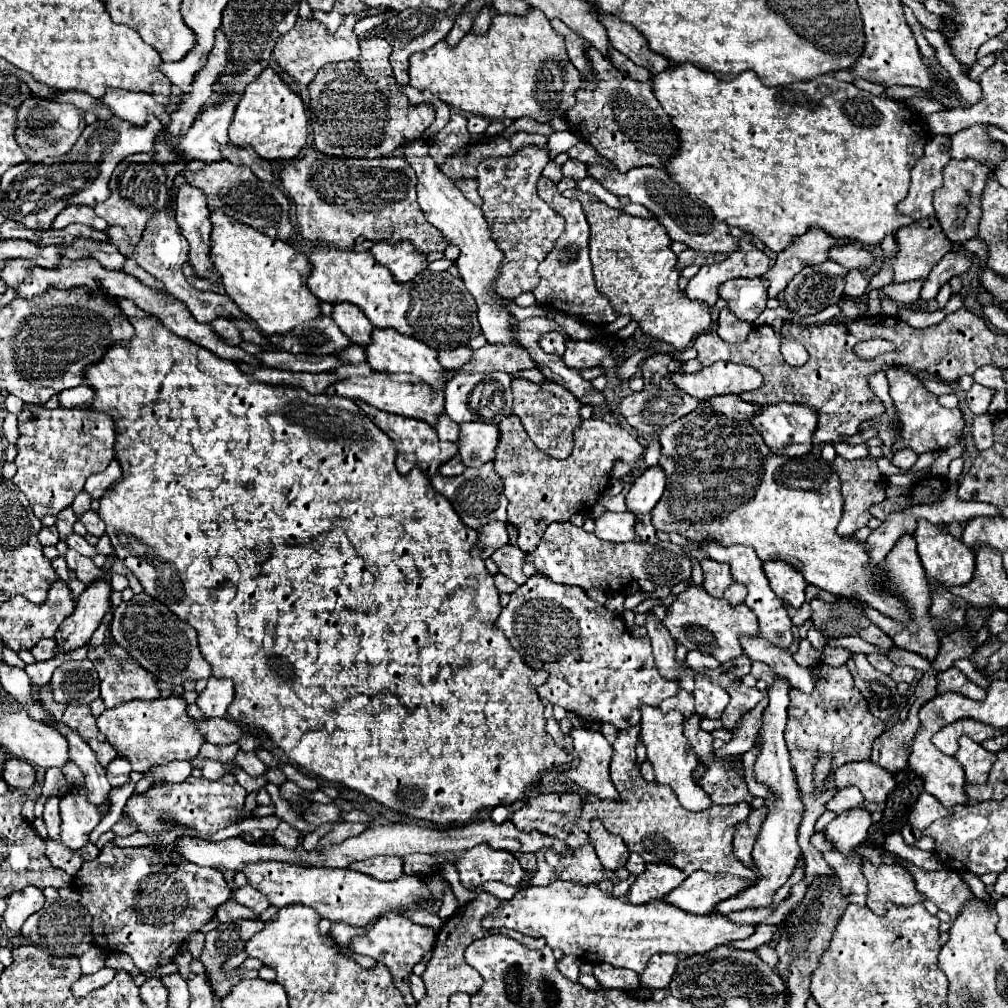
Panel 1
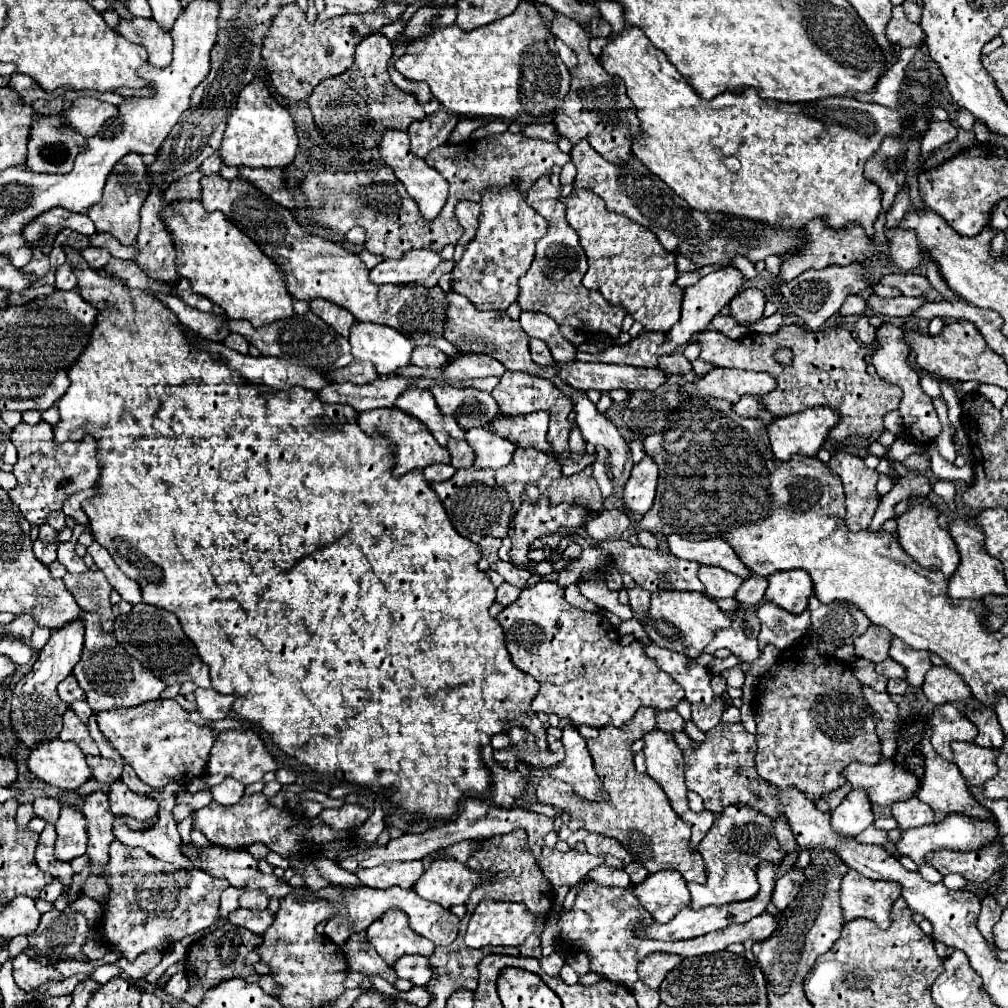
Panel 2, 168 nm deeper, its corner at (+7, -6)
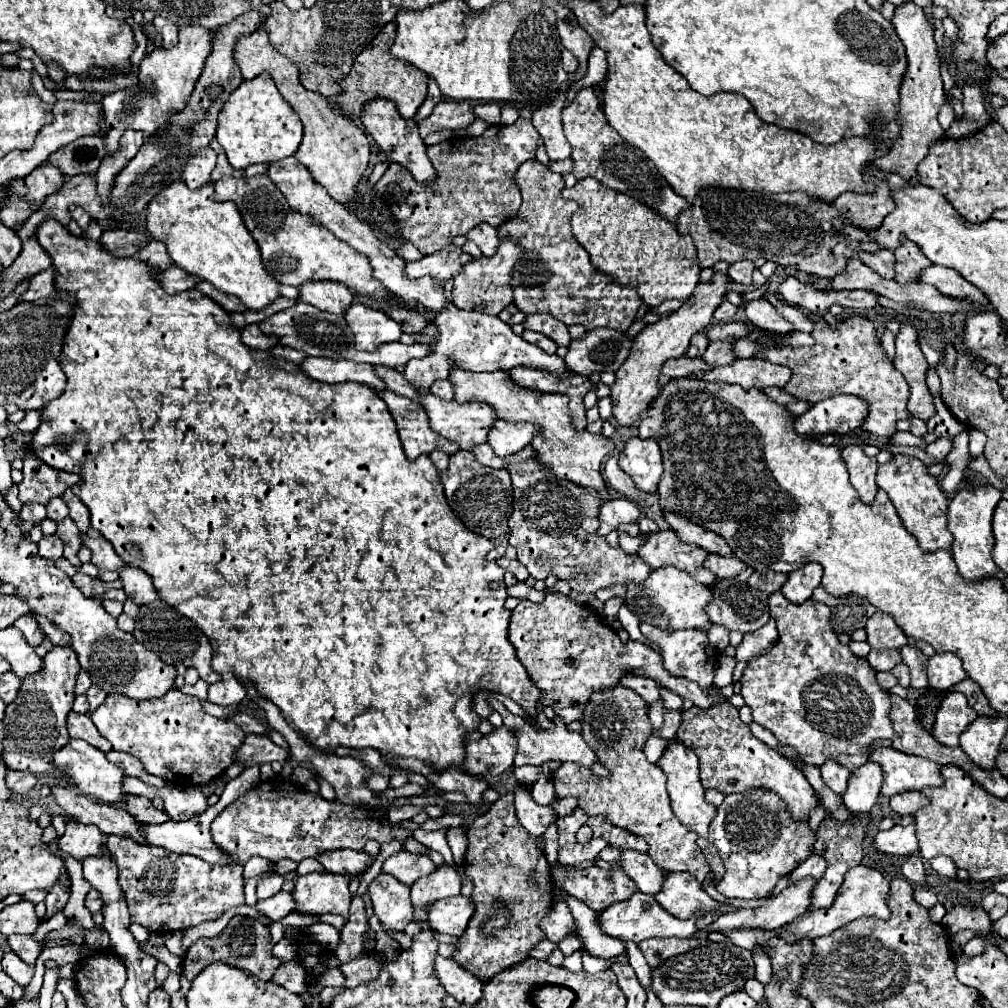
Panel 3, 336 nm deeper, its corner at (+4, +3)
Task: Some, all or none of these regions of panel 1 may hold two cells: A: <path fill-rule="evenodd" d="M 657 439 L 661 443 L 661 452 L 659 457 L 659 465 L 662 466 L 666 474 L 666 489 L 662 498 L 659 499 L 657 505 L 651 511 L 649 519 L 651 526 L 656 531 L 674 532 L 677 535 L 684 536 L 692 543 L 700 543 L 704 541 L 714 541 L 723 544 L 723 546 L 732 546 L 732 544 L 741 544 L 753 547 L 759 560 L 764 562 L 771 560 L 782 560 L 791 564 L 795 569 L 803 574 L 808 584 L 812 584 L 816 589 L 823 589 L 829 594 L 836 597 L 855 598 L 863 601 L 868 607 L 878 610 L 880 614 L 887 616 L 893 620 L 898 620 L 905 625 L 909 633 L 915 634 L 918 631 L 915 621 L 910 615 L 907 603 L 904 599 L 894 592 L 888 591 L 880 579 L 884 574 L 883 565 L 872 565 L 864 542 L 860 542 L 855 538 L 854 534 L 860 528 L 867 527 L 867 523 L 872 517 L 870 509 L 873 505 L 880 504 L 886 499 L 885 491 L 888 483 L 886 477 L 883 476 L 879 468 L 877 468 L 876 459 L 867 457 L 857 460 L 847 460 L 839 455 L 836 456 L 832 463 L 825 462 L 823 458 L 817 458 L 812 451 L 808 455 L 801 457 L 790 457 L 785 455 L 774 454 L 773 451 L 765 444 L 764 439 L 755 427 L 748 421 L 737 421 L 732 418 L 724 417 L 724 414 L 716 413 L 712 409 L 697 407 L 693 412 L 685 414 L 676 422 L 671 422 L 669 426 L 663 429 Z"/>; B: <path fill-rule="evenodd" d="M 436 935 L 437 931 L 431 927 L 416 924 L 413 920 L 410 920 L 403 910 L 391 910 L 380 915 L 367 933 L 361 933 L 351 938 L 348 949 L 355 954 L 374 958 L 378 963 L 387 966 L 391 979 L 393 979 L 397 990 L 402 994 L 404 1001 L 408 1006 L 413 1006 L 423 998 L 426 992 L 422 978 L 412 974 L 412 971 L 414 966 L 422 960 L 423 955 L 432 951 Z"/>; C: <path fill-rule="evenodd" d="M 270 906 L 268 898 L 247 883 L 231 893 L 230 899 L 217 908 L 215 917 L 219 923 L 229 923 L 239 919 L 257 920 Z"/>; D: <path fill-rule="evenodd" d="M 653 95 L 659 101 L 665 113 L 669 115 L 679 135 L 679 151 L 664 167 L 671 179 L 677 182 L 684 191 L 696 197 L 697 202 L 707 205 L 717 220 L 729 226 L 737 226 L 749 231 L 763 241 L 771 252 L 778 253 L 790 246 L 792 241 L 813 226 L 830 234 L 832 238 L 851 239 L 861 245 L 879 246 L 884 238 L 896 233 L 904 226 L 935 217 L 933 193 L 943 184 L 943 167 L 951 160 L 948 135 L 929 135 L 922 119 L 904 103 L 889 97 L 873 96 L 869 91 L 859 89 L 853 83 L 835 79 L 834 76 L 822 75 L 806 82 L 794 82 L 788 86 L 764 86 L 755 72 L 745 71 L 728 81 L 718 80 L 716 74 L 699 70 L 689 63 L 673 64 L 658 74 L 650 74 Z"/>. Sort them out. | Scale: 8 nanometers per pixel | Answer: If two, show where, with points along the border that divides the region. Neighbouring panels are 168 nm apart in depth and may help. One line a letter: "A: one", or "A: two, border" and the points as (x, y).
A: two, border (832, 463), (843, 498), (836, 531), (840, 535), (853, 535)
B: two, border (412, 974), (409, 977), (409, 988), (416, 1002)
C: two, border (231, 897), (245, 906), (258, 915)
D: two, border (929, 135), (922, 155), (910, 170), (907, 193), (897, 205), (900, 213), (914, 220)

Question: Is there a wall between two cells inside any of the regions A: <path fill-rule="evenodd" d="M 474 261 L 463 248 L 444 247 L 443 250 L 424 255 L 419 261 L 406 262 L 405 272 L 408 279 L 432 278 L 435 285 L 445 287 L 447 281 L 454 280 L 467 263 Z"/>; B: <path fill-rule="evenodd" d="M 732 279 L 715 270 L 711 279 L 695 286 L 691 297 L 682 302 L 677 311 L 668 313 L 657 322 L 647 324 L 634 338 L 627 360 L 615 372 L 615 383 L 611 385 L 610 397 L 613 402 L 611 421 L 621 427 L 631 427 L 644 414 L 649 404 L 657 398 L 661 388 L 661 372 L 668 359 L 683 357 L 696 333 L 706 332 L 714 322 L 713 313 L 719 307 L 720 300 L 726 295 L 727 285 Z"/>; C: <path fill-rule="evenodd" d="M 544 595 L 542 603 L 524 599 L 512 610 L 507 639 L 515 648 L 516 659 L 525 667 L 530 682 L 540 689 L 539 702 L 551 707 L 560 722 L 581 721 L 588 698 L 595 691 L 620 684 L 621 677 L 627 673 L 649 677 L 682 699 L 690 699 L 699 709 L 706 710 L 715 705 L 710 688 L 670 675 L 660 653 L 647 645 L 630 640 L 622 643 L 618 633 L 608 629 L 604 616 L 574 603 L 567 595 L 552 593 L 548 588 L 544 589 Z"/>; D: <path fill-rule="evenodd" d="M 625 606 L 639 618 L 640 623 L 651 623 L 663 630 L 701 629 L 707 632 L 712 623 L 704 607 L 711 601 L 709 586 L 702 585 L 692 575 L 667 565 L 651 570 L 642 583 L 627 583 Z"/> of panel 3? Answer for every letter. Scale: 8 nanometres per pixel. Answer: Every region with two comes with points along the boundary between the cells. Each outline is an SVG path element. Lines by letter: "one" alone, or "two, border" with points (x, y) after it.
A: one
B: one
C: one
D: one

